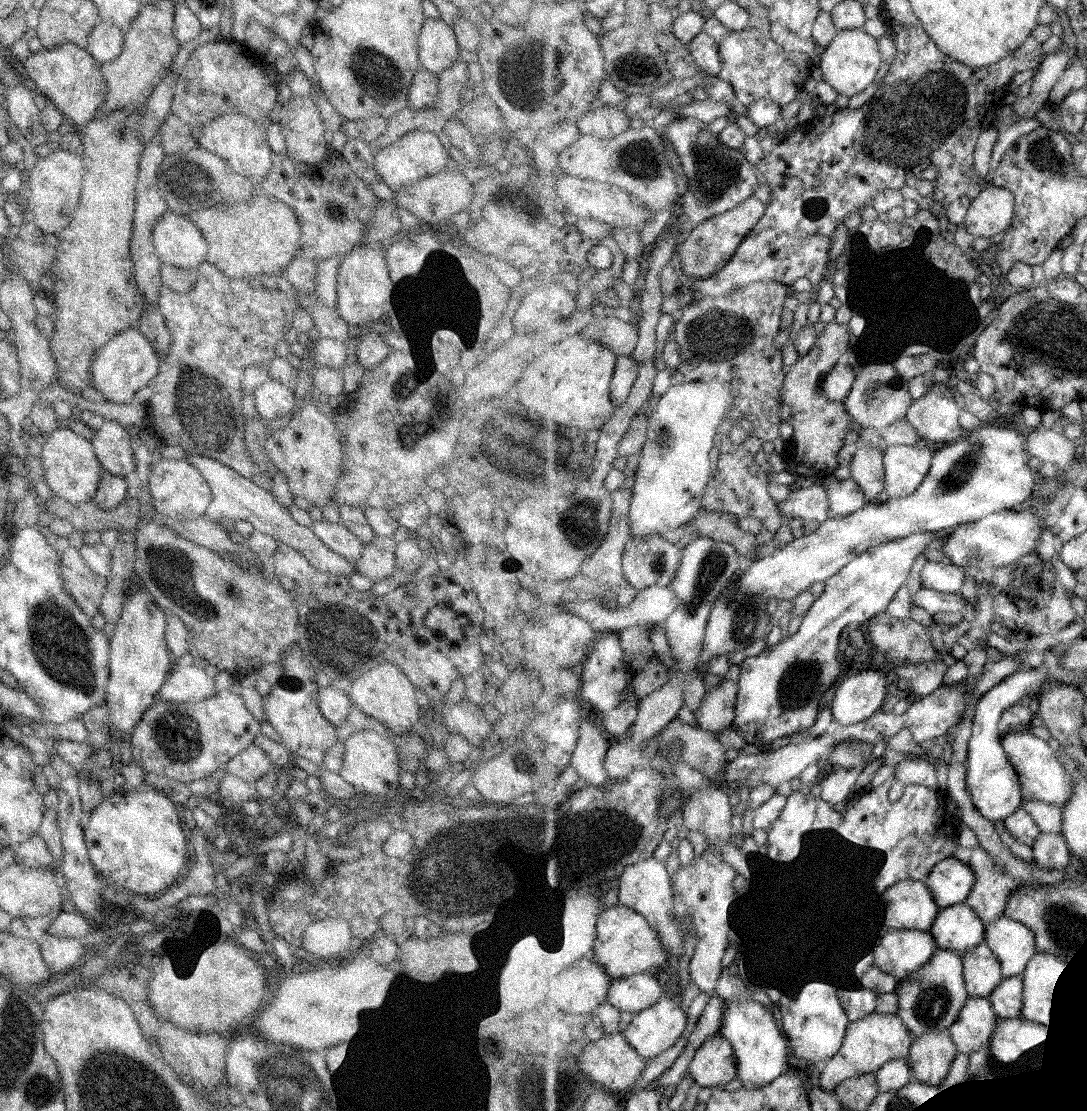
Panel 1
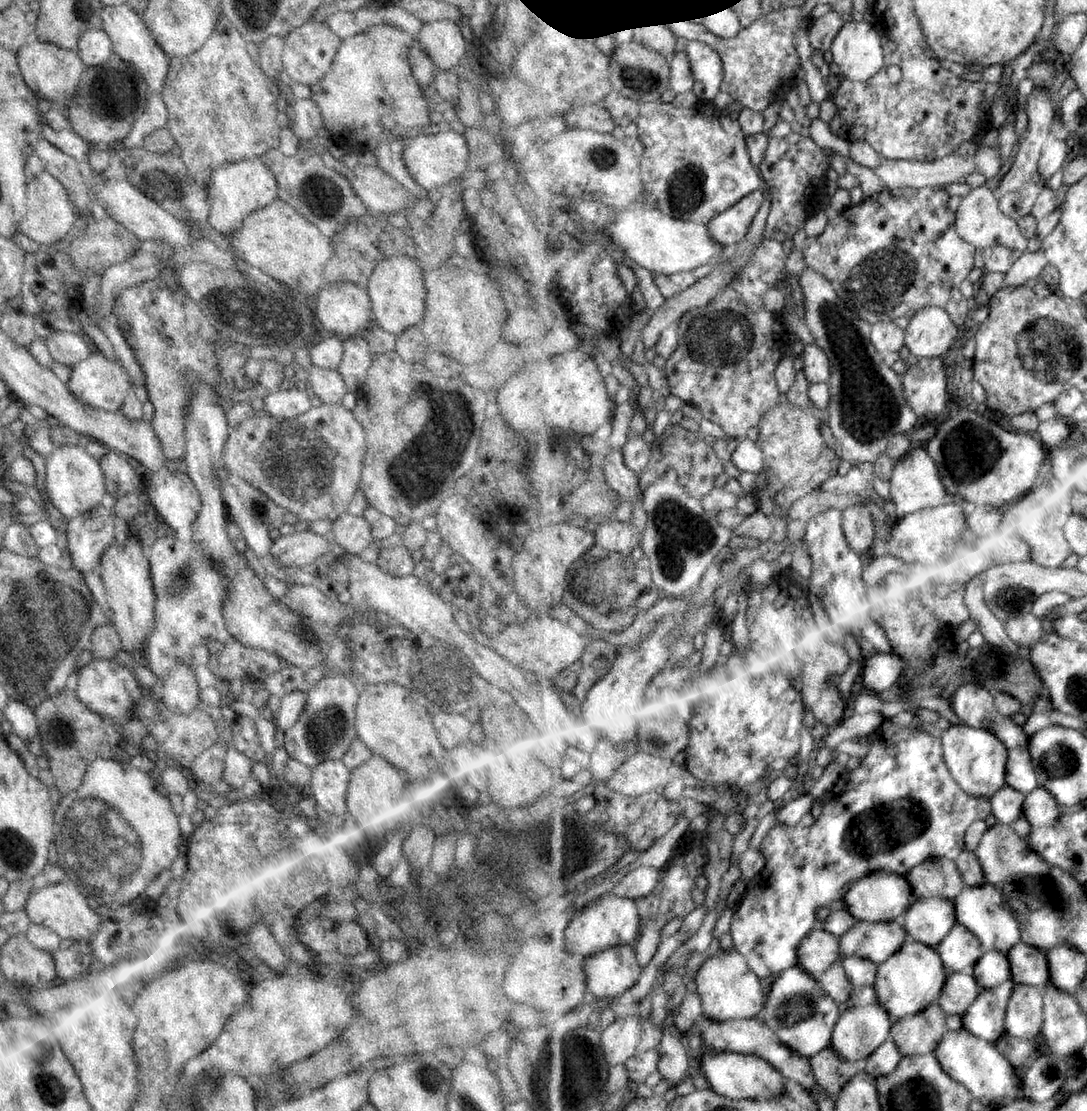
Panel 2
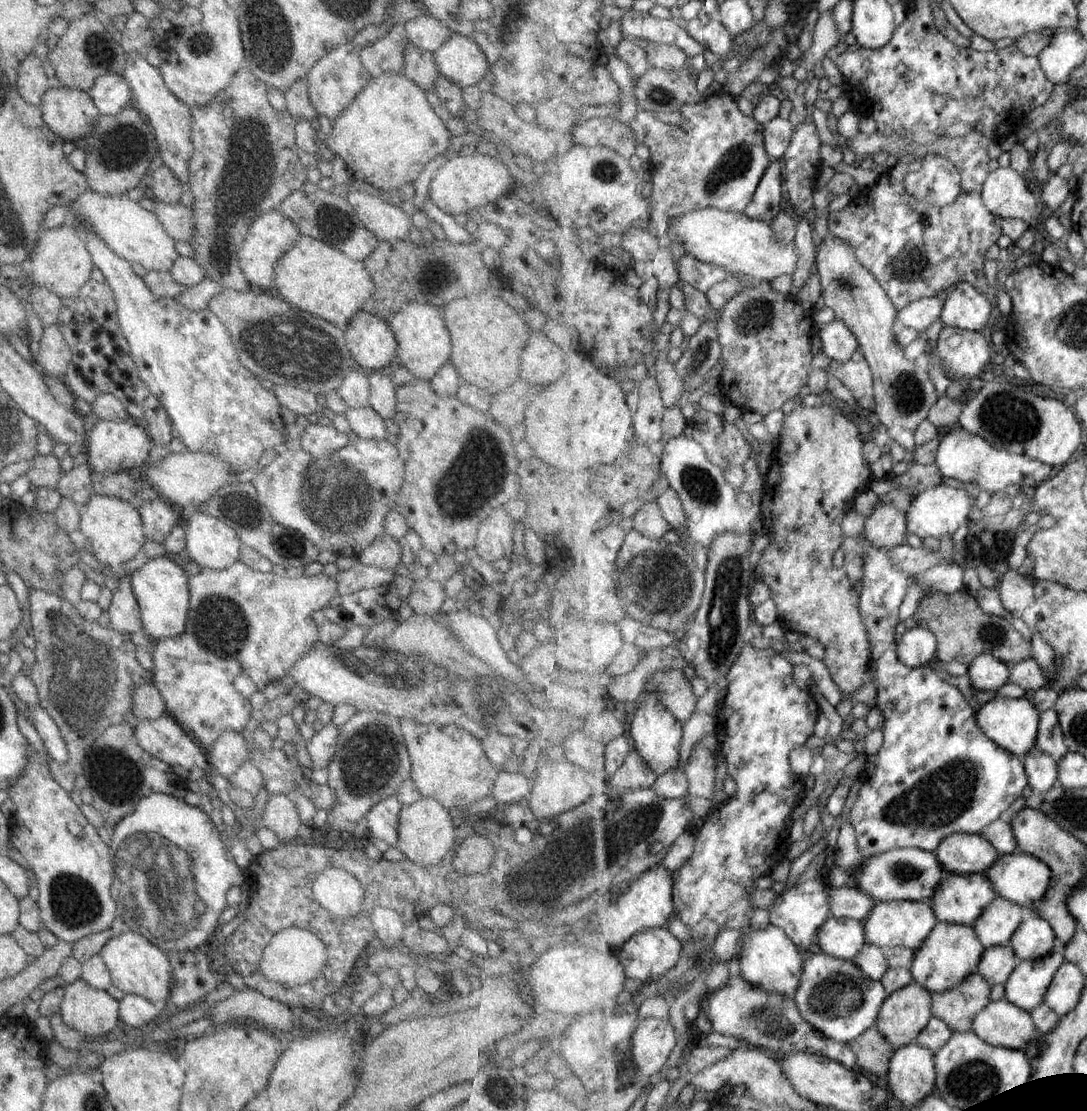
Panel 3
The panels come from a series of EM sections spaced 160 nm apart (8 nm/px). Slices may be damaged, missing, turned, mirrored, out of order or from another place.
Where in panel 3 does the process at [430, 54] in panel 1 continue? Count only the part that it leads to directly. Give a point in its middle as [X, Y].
[458, 60]

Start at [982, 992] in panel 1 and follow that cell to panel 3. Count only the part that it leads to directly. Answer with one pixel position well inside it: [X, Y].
[996, 928]

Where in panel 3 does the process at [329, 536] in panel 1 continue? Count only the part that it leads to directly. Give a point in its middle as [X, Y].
[239, 622]

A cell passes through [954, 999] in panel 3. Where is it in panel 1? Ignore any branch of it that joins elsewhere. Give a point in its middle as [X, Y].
[933, 1054]

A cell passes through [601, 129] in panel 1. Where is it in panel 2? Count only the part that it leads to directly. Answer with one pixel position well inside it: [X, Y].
[593, 116]

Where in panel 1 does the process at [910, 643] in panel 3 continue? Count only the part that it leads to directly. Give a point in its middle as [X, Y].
[862, 695]

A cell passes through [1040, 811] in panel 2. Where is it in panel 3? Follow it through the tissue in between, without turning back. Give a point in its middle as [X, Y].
[1076, 771]

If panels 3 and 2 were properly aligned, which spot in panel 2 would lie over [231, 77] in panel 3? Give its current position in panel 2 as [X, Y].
[218, 39]

